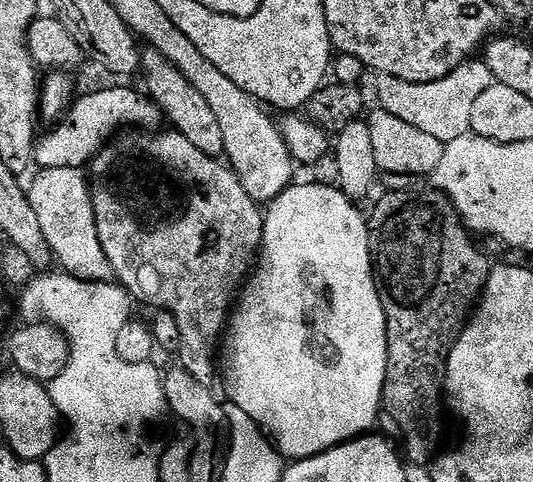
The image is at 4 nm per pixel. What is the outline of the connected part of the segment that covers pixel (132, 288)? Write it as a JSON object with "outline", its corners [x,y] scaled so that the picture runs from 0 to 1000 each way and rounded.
{"outline":[[[229,270],[220,276],[191,309],[184,322],[171,330],[165,342],[165,371],[169,376],[169,409],[180,444],[180,477],[188,485],[188,506],[195,510],[195,527],[203,527],[203,544],[214,562],[214,581],[227,589],[253,624],[268,622],[274,631],[291,631],[291,641],[311,641],[330,664],[338,685],[338,718],[330,732],[332,753],[368,793],[388,801],[400,799],[405,788],[405,741],[413,730],[413,707],[428,678],[435,641],[492,521],[492,459],[493,434],[484,417],[475,415],[458,394],[447,363],[430,338],[418,336],[411,326],[383,320],[383,311],[368,311],[345,278],[325,270]]]}

